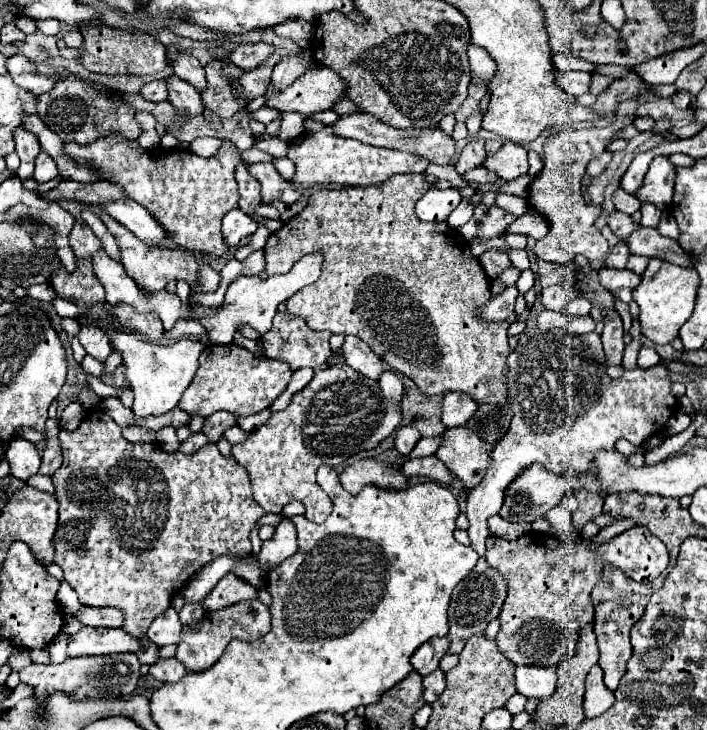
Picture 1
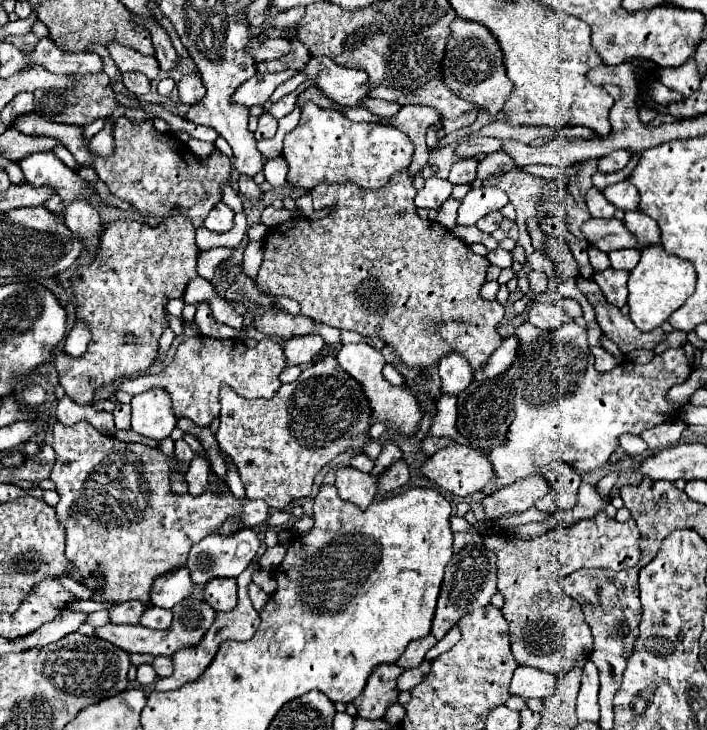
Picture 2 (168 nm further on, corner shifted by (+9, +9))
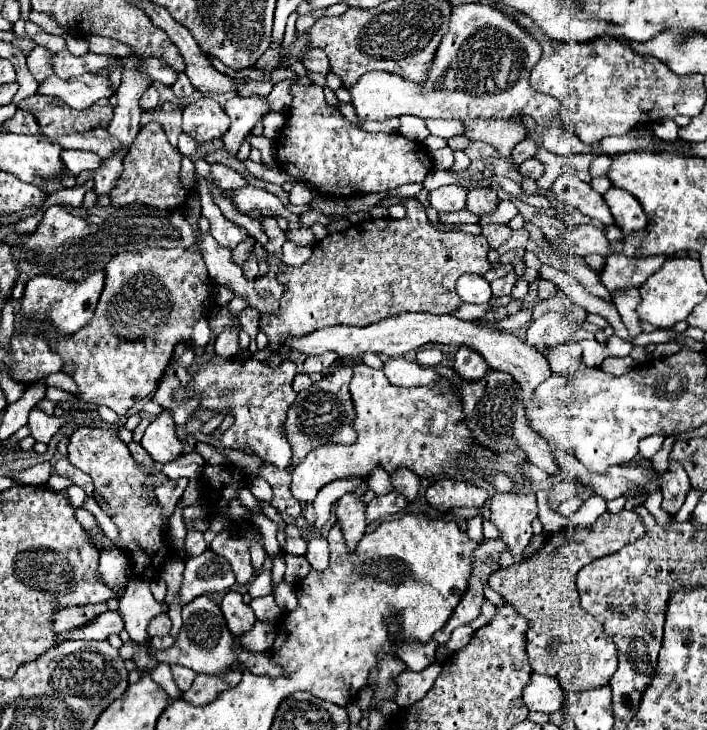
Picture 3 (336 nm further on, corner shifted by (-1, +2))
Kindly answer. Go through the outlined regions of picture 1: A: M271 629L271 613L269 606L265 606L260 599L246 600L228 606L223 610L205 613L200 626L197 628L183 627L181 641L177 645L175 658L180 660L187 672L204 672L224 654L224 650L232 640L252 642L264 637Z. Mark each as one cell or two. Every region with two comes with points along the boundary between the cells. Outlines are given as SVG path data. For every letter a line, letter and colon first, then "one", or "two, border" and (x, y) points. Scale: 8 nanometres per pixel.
A: one

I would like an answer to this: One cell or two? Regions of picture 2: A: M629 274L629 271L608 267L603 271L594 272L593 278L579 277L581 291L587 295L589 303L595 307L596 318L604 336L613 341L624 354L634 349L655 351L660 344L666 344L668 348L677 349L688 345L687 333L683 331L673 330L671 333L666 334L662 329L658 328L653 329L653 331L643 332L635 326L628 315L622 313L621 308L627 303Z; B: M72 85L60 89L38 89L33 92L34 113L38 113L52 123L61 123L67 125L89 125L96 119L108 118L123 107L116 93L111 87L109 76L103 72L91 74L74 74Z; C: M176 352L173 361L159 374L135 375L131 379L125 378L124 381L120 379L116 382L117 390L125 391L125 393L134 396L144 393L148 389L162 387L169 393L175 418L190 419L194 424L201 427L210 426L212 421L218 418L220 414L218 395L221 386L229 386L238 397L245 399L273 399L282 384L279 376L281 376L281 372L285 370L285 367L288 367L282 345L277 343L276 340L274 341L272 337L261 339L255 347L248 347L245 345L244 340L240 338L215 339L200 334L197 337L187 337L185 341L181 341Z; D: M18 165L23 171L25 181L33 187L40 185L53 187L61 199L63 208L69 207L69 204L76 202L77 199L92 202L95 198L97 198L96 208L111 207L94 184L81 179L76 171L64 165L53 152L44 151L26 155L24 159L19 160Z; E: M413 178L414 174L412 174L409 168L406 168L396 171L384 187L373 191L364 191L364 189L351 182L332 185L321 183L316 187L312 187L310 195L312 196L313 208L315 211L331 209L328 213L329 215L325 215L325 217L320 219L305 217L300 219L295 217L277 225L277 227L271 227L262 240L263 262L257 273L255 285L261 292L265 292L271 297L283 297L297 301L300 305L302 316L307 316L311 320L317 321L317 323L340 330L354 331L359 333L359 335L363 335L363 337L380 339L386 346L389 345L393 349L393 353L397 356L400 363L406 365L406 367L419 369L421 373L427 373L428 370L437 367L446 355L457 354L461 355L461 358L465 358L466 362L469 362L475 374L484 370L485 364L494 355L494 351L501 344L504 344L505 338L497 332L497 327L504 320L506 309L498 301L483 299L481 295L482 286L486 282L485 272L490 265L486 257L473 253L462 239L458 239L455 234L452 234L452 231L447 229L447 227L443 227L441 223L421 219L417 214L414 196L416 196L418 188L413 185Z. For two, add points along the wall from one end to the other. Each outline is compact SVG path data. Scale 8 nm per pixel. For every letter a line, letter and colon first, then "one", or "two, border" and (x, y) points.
A: two, border (592, 278), (602, 294), (612, 304), (620, 308)
B: one
C: one
D: one
E: one

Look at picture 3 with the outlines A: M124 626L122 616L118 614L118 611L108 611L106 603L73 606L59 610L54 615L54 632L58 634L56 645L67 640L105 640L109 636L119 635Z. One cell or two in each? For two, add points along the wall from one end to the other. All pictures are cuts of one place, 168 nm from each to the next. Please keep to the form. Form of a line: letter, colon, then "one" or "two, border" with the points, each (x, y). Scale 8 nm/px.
A: two, border (108, 611), (101, 613), (93, 621), (81, 628), (58, 635)

